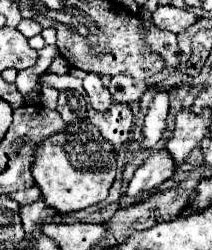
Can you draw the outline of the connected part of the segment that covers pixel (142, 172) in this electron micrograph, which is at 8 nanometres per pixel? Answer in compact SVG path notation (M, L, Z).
M159 151L159 153L151 155L135 171L125 195L143 197L143 195L153 193L155 189L159 189L161 183L165 183L173 175L173 169L175 169L175 163L171 161L171 157L167 157L167 151Z

